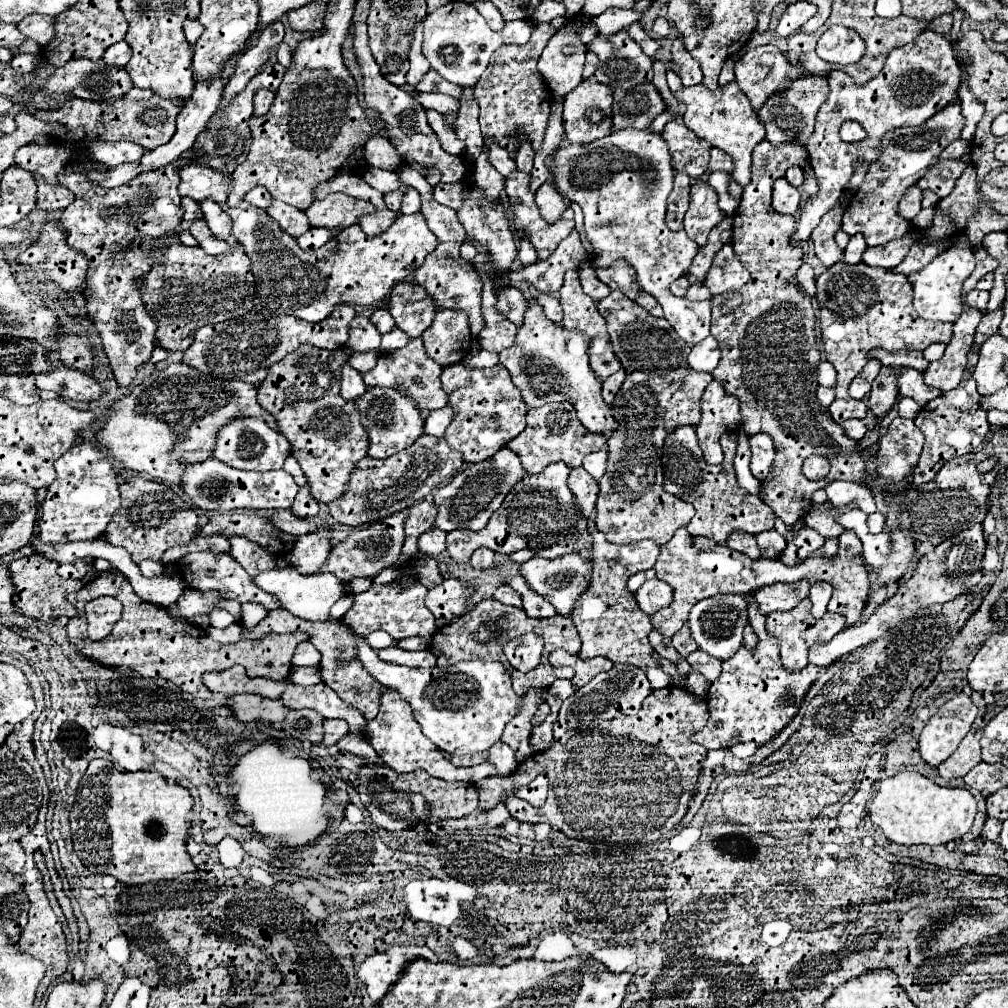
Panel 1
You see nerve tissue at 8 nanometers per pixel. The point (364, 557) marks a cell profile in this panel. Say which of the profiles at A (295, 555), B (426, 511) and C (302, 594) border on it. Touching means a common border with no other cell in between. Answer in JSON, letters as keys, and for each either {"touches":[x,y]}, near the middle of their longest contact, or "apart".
{"A":{"touches":[326,559]},"B":{"touches":[403,530]},"C":{"touches":[335,576]}}

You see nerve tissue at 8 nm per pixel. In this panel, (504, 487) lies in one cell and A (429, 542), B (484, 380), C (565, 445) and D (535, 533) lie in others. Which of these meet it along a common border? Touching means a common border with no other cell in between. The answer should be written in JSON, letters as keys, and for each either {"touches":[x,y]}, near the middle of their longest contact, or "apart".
{"A":{"touches":[440,529]},"B":{"touches":[486,458]},"C":{"touches":[519,458]},"D":{"touches":[491,515]}}

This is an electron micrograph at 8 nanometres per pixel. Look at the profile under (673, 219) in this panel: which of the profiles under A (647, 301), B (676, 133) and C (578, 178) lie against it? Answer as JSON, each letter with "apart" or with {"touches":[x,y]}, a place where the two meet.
{"A":"apart","B":{"touches":[686,173]},"C":{"touches":[666,206]}}

